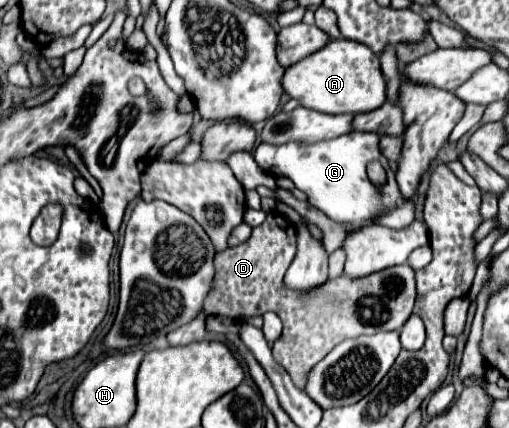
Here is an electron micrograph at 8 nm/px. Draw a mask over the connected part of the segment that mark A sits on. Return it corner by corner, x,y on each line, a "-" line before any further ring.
349,39
329,41
325,47
321,47
321,51
311,53
297,65
287,67
281,77
281,87
303,107
331,115
367,113
381,107
387,99
379,55
375,55
367,45

